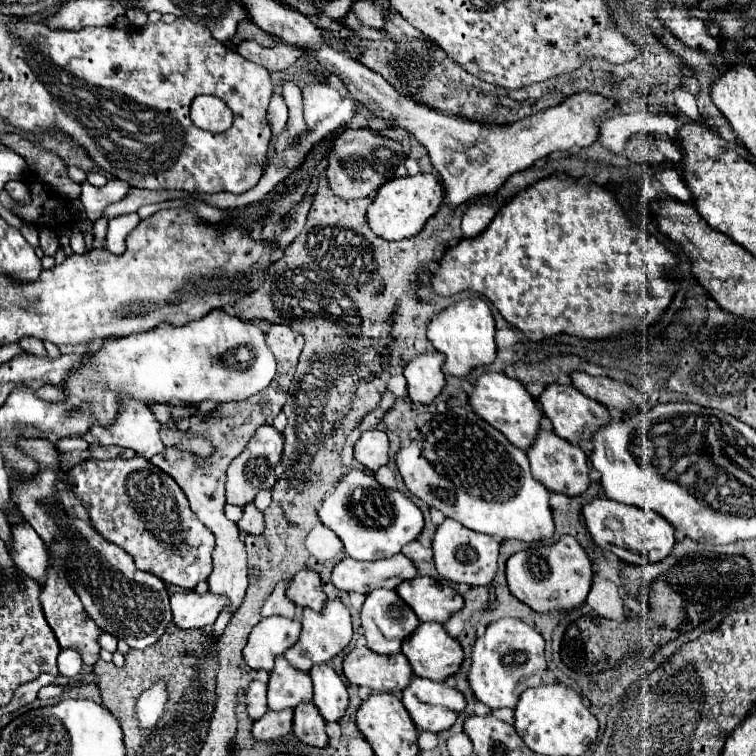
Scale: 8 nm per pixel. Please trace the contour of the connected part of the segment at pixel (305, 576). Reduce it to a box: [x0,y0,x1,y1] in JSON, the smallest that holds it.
[286,568,326,610]

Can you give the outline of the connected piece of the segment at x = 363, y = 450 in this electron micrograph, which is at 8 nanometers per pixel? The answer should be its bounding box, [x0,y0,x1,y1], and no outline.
[354,430,388,472]

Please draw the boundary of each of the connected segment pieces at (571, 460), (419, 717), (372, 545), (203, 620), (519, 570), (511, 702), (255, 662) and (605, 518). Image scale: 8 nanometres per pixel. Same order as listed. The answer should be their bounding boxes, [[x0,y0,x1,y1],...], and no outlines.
[[526,430,590,496],[402,676,466,734],[318,468,424,560],[170,592,226,628],[506,536,592,612],[468,618,546,708],[244,616,302,670],[582,498,674,564]]

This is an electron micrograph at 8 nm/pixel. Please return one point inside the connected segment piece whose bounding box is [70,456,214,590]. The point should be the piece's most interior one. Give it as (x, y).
(132, 503)

